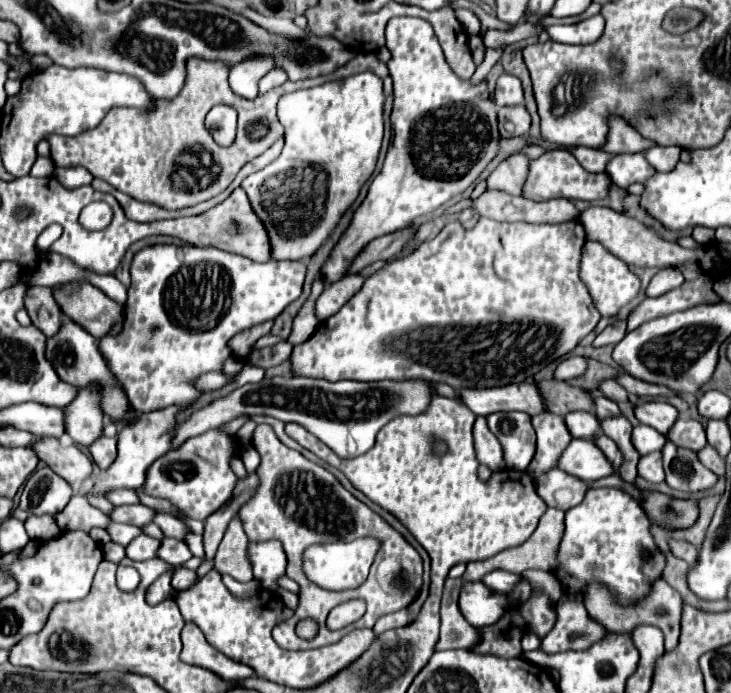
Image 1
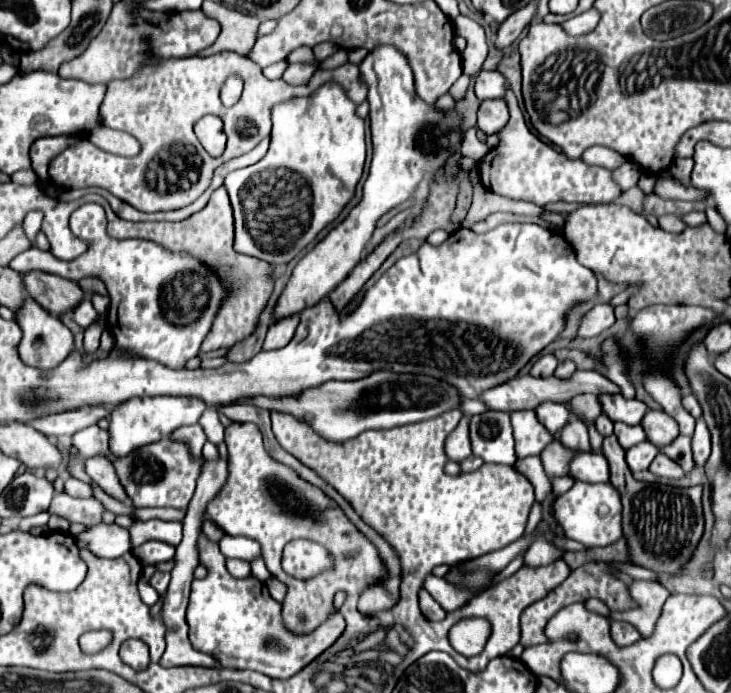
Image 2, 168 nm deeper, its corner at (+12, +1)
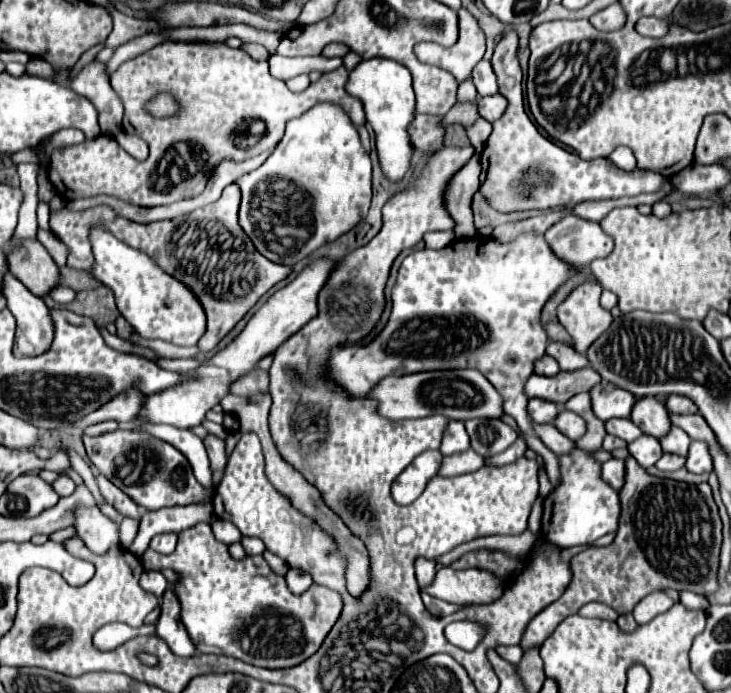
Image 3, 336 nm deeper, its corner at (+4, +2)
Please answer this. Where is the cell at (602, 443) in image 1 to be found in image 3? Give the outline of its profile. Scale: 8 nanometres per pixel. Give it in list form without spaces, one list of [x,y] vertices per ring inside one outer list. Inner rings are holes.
[[[566,408],[560,410],[560,414],[554,418],[554,424],[556,424],[556,428],[558,428],[564,436],[568,436],[570,440],[578,440],[578,438],[582,438],[584,432],[586,432],[584,420],[582,420],[578,414],[574,414],[574,412],[566,410]]]

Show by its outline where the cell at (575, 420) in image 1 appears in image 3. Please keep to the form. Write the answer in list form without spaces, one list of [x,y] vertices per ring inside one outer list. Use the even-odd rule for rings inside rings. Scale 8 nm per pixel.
[[[530,398],[528,400],[528,416],[536,422],[536,424],[548,424],[554,422],[556,414],[558,414],[558,406],[548,402],[548,400],[538,400],[538,398]]]

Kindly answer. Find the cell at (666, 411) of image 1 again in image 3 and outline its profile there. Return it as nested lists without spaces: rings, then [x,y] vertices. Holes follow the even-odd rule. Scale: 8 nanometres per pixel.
[[[602,382],[590,390],[590,398],[594,414],[604,422],[610,418],[628,418],[632,404],[636,402],[636,396],[628,390],[620,390],[612,384]]]

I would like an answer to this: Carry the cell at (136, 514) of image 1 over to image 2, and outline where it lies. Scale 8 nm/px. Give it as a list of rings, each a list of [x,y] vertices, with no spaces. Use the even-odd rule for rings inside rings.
[[[60,493],[60,495],[54,495],[54,501],[52,501],[48,511],[66,517],[72,523],[98,525],[98,523],[102,523],[102,515],[104,515],[106,507],[94,497],[74,499],[74,497],[66,495],[66,493]]]

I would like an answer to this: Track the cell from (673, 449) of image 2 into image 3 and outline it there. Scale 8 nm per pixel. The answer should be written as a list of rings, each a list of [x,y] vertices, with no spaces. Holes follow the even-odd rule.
[[[672,426],[668,436],[660,438],[660,444],[662,444],[662,450],[664,452],[670,452],[670,454],[680,454],[680,456],[686,456],[688,454],[688,446],[690,446],[690,438],[684,430],[680,430],[678,426]]]

